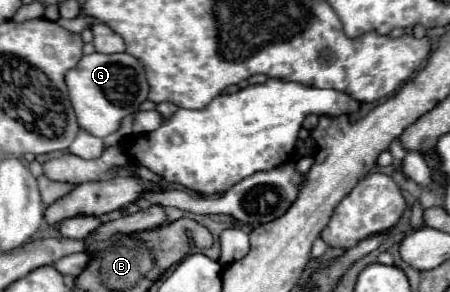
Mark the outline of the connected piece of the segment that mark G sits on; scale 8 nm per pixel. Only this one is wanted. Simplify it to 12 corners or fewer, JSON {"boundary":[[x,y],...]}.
{"boundary":[[130,54],[82,56],[66,74],[80,128],[106,138],[148,98]]}

